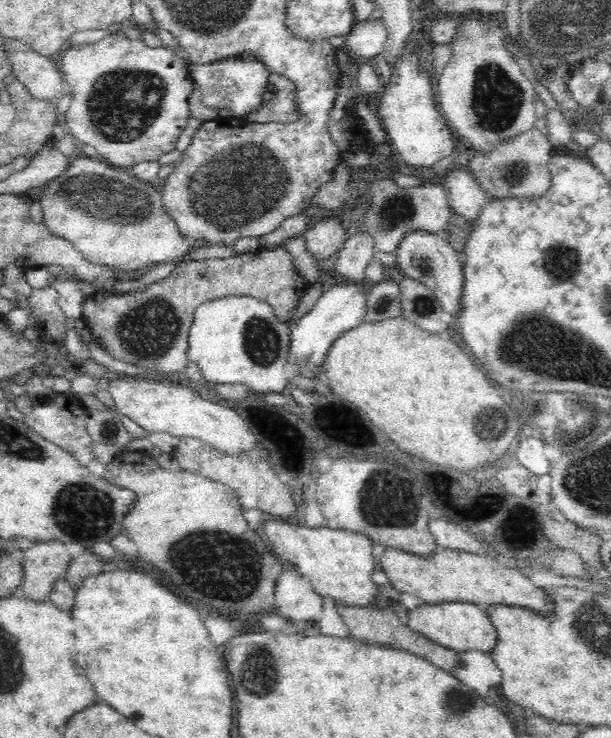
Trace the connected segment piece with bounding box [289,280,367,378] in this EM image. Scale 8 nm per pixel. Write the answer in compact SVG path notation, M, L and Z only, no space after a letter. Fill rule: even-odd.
M343 282L331 286L331 289L324 292L312 307L310 312L301 316L296 322L290 322L291 339L289 342L289 356L297 360L300 367L297 368L298 375L308 378L315 378L322 373L328 350L338 336L344 334L351 328L356 328L363 323L366 312L367 285L366 283Z

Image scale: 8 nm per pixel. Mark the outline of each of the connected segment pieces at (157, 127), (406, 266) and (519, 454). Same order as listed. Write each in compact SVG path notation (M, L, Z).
M120 31L115 34L110 33L108 36L102 38L98 42L92 44L83 44L78 47L67 46L58 59L58 67L64 76L64 81L71 90L72 102L70 108L65 113L65 120L67 122L69 133L73 135L76 143L84 143L84 145L92 146L98 151L98 157L106 163L117 167L118 169L128 170L130 167L146 162L157 162L162 154L166 154L176 149L178 138L188 120L190 115L189 99L192 91L195 88L195 82L191 78L189 67L184 65L184 60L181 59L174 51L164 46L152 48L144 43L144 39L130 39L126 37L124 32Z
M412 230L400 240L395 251L398 265L405 276L425 284L442 303L444 310L455 319L460 312L460 300L464 294L463 257L450 245L447 235Z
M524 434L515 443L512 451L515 457L520 460L520 464L526 466L530 472L533 472L538 476L550 473L551 457L548 456L548 452L546 451L542 440L538 440L538 438L530 438L530 442L528 442L528 436Z

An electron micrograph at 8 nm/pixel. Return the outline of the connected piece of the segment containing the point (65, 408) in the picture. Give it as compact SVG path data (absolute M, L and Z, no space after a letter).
M58 394L56 400L52 400L49 396L37 401L32 411L25 416L25 422L34 429L34 432L67 450L81 465L88 467L94 462L92 445L90 445L94 440L87 431L86 426L89 412L82 403L74 404L74 402L70 402L70 398L66 398L67 394Z

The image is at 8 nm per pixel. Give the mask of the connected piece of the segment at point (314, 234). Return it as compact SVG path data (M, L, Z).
M329 218L316 223L313 228L306 229L302 235L308 252L311 252L318 262L330 258L340 250L347 238L346 229L341 222Z

